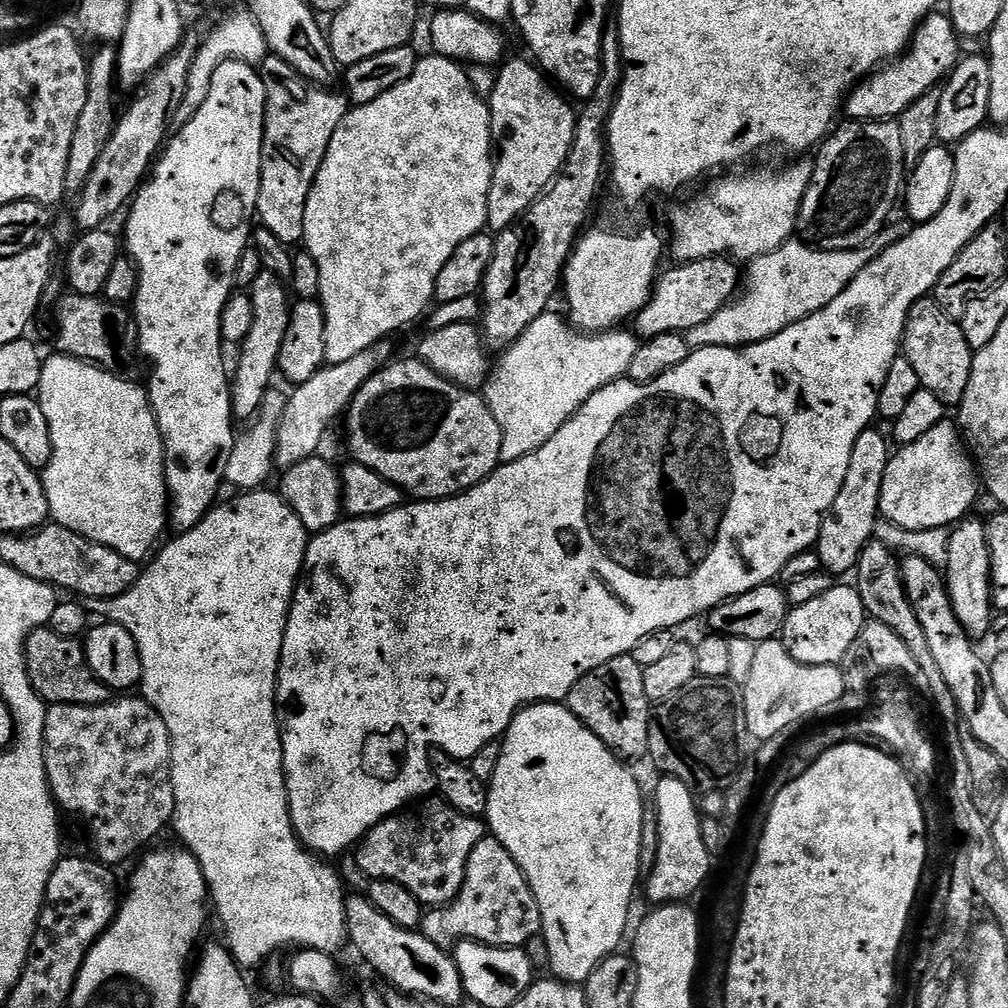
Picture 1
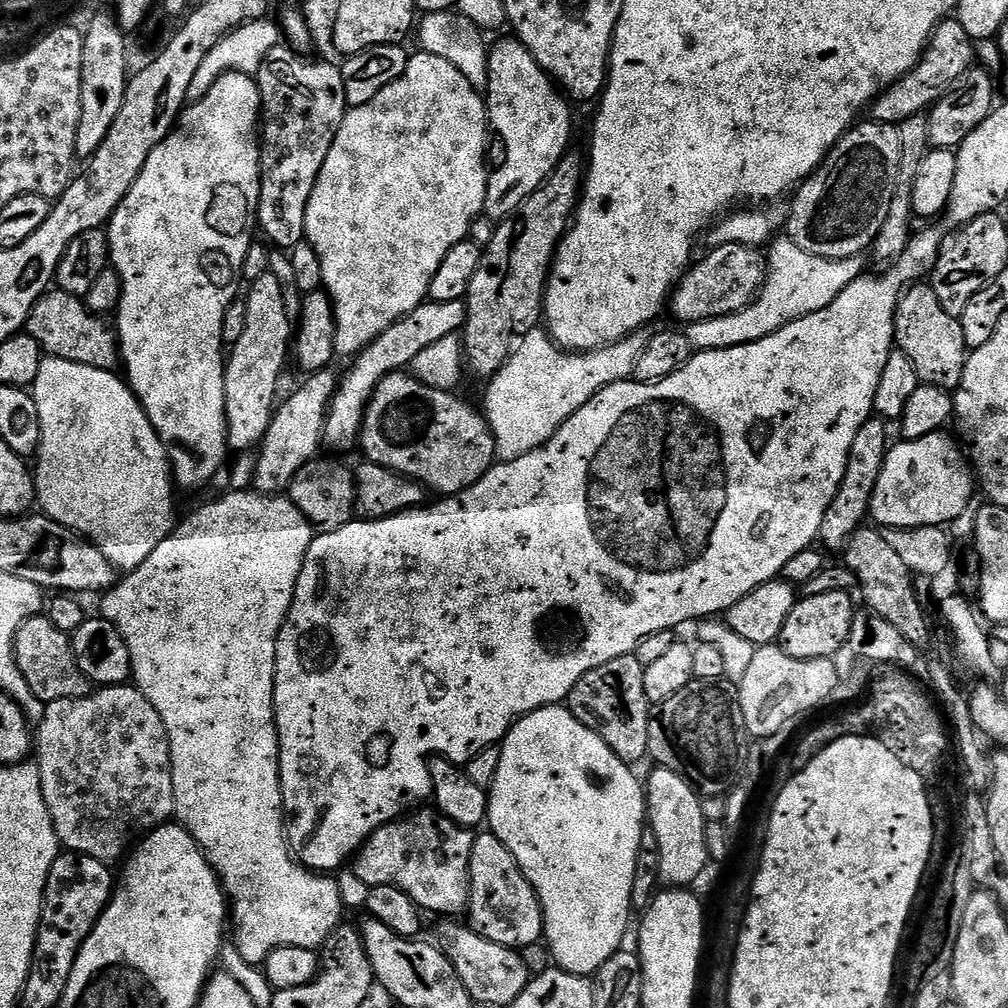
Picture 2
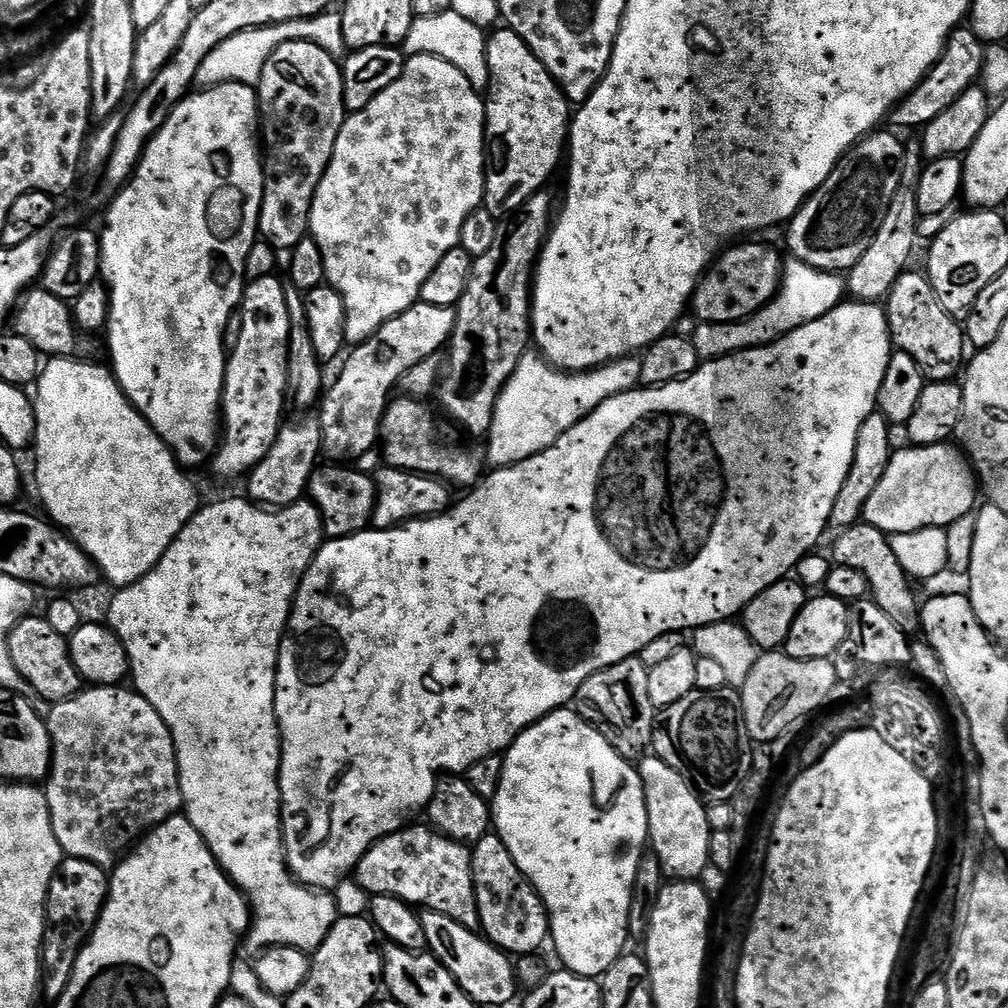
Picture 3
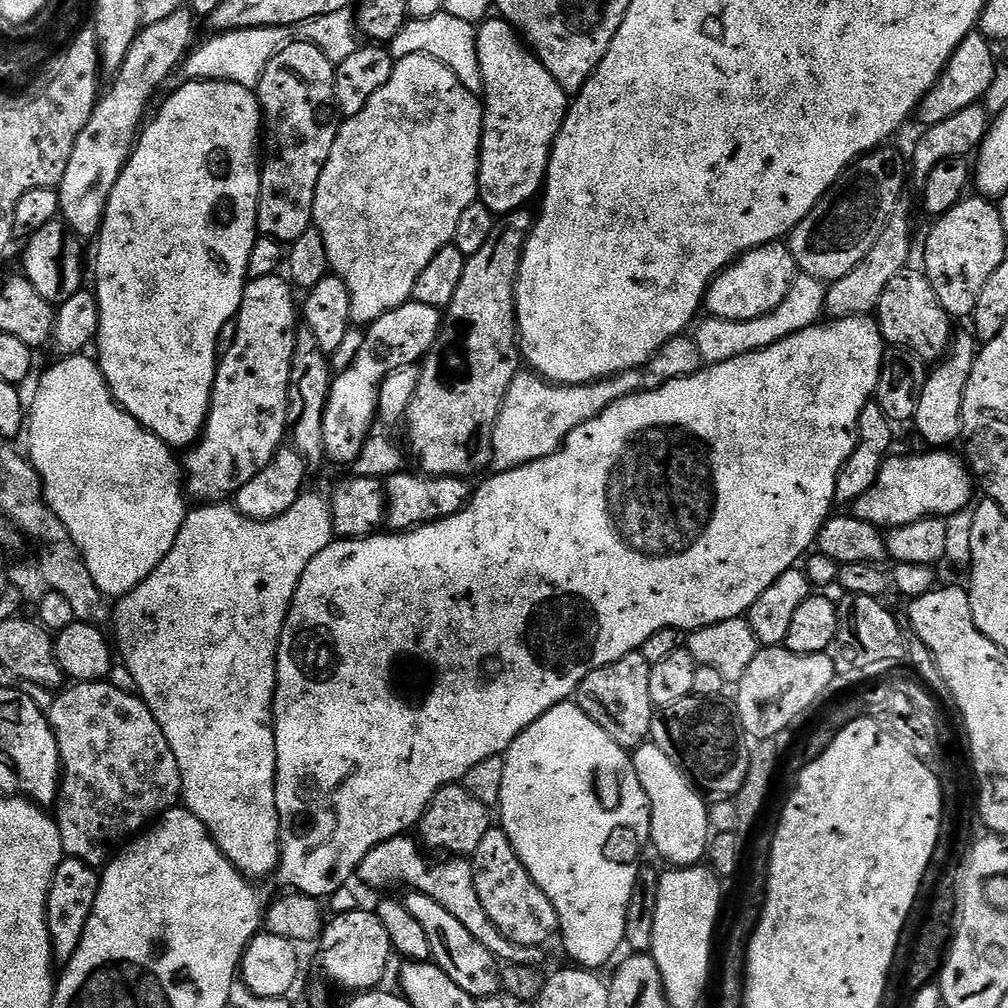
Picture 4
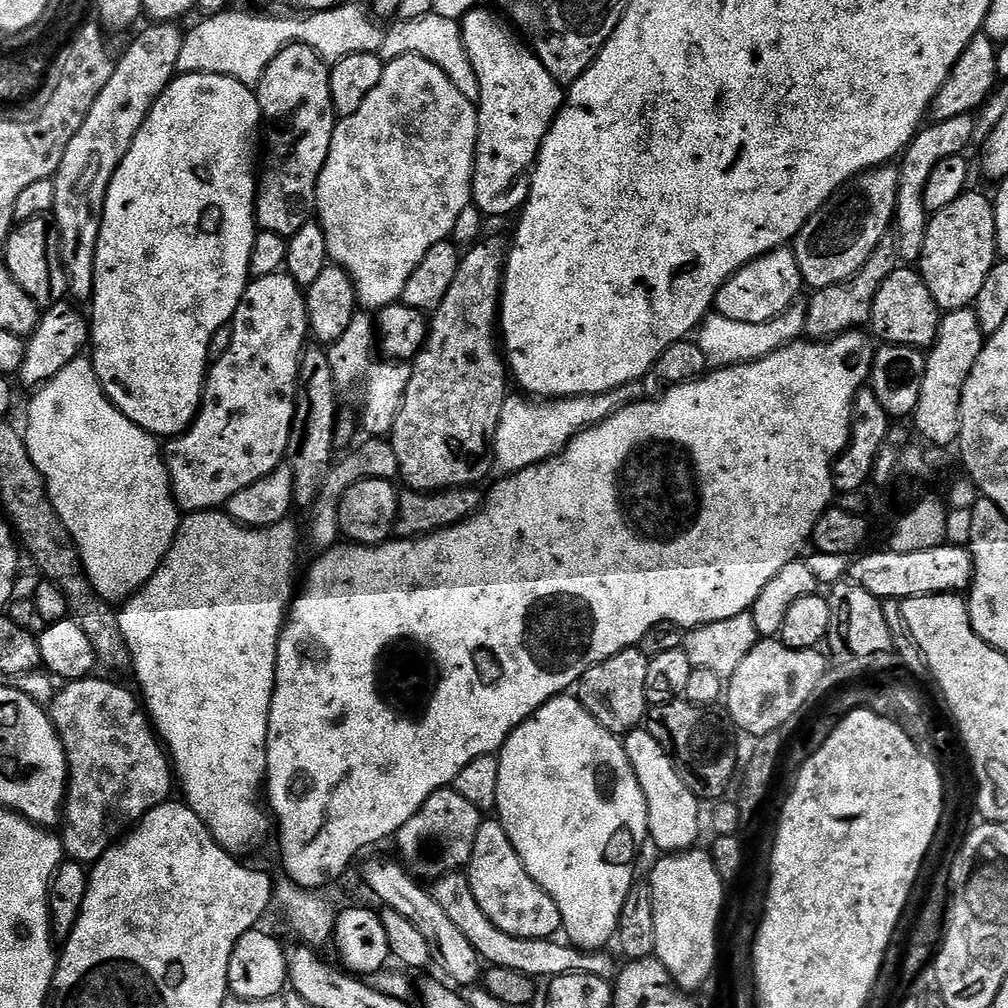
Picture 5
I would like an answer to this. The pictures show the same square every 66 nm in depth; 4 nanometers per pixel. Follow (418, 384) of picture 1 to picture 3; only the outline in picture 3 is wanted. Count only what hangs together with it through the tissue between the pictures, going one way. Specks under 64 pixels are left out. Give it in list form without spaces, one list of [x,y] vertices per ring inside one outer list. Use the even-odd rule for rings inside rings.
[[[393,399],[380,420],[378,440],[382,445],[383,463],[390,468],[418,472],[421,476],[436,476],[452,486],[475,485],[486,472],[485,453],[468,444],[452,444],[453,425],[445,422],[439,415],[436,417],[424,405],[426,403],[423,399],[401,399]]]

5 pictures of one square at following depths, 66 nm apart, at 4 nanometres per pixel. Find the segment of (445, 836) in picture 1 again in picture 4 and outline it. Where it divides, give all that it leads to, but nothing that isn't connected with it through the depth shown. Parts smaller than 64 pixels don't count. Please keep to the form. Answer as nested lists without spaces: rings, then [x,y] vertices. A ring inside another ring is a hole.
[[[408,834],[395,836],[374,846],[370,854],[362,858],[358,880],[361,880],[368,888],[388,888],[391,884],[405,884],[405,889],[426,894],[426,898],[434,898],[434,902],[438,902],[438,906],[442,906],[446,914],[458,918],[458,922],[466,926],[466,931],[477,942],[482,942],[482,946],[486,946],[486,950],[490,950],[490,954],[494,954],[497,961],[518,966],[543,965],[545,951],[543,947],[518,946],[510,942],[510,938],[506,938],[502,930],[494,926],[494,922],[490,922],[482,901],[478,898],[478,890],[474,890],[474,870],[471,859],[436,858],[440,860],[431,860],[430,857],[424,856],[428,855],[425,849],[415,839],[412,841],[410,837],[411,835]]]

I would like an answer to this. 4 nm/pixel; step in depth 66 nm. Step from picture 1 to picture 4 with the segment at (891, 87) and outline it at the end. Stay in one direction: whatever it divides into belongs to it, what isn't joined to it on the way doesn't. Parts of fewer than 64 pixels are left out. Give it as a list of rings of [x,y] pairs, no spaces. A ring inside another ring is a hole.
[[[973,30],[964,41],[954,50],[950,62],[944,67],[944,73],[940,75],[940,81],[926,94],[926,98],[918,109],[921,125],[924,128],[933,128],[946,118],[954,118],[960,110],[966,110],[970,106],[981,103],[990,84],[994,82],[998,60],[992,53],[993,45],[978,30]]]

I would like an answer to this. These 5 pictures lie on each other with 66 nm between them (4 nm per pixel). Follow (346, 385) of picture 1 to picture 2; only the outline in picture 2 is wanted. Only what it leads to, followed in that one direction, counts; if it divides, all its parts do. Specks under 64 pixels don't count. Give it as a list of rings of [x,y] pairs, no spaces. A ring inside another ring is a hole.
[[[332,370],[323,372],[314,372],[307,377],[308,380],[288,401],[281,403],[279,407],[273,411],[272,421],[264,435],[263,444],[259,445],[258,457],[256,458],[256,477],[254,488],[257,492],[265,494],[284,494],[294,482],[294,478],[298,474],[298,470],[302,470],[302,466],[306,466],[314,459],[317,459],[316,452],[322,448],[324,440],[324,423],[328,417],[328,407],[332,401],[332,396],[336,393],[338,387],[338,376],[332,373]]]

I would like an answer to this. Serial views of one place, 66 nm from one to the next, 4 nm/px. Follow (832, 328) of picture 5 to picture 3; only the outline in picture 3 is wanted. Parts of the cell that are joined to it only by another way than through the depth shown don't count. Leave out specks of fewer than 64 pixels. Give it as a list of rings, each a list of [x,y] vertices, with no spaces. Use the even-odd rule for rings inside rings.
[[[909,143],[904,150],[898,194],[894,194],[894,202],[890,202],[890,210],[886,210],[886,218],[882,218],[882,226],[878,226],[874,242],[870,242],[866,254],[862,254],[862,258],[858,258],[856,265],[849,268],[846,273],[846,292],[851,299],[883,301],[894,286],[894,282],[898,282],[902,273],[909,271],[911,264],[908,263],[916,252],[916,239],[920,236],[922,223],[918,210],[918,182],[925,163],[923,147],[919,143]]]

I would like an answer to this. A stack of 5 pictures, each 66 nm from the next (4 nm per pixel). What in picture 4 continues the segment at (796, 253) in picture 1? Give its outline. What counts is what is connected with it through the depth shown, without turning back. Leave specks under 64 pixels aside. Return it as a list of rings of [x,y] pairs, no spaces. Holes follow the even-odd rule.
[[[800,274],[792,283],[790,294],[786,294],[782,306],[778,306],[773,312],[762,318],[754,318],[753,320],[701,319],[694,328],[698,354],[702,354],[705,365],[730,362],[730,358],[738,358],[742,354],[750,354],[763,348],[769,348],[782,342],[782,338],[786,338],[790,334],[798,334],[802,330],[811,328],[821,319],[824,312],[825,291],[825,285],[821,281],[815,280],[813,276]]]

